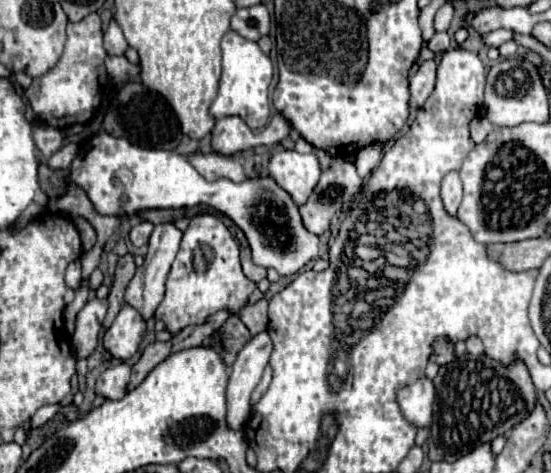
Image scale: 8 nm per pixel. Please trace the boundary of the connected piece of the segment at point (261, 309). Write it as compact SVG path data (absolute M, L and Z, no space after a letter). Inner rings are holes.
M259 300L257 304L247 304L243 308L243 322L251 330L251 334L259 334L267 328L267 300Z

